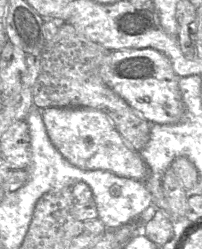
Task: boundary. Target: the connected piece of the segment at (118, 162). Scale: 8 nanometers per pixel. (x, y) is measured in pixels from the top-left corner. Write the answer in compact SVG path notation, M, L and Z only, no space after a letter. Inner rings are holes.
M48 107L41 111L52 144L69 163L83 170L104 170L143 182L152 194L152 204L170 218L161 175L153 174L140 153L127 145L107 114L89 107Z

